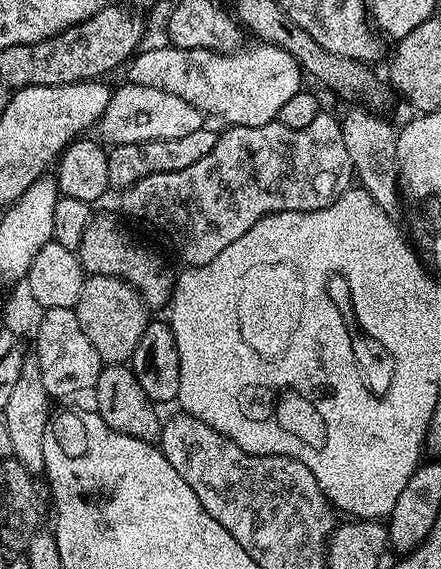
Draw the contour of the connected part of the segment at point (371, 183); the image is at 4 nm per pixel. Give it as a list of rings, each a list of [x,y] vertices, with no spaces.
[[[352,108],[340,120],[340,129],[346,142],[346,154],[350,154],[352,171],[359,187],[365,188],[389,214],[396,214],[400,208],[400,196],[402,200],[402,185],[400,183],[400,163],[398,162],[398,150],[396,149],[397,129],[392,128],[388,120],[367,112],[364,108]]]

